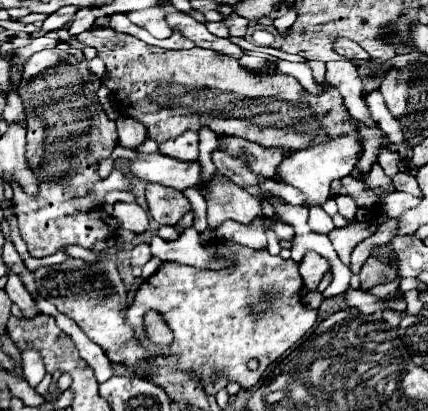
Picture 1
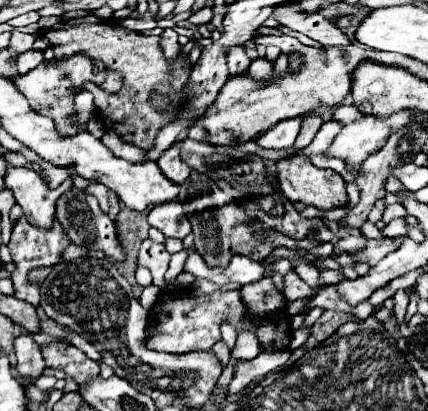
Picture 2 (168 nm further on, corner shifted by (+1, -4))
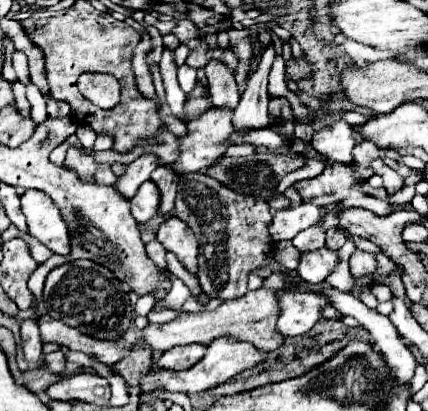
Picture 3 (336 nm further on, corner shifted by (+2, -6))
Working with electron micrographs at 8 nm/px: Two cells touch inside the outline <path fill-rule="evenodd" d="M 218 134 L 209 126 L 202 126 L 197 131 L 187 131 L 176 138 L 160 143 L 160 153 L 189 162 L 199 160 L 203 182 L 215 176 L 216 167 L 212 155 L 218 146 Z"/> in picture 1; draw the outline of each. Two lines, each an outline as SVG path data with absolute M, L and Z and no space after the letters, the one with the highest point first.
M202 126L198 130L199 135L199 157L201 164L203 182L211 180L215 176L216 167L212 155L218 146L218 134L209 126Z
M187 131L176 138L160 143L159 151L168 157L176 158L177 160L185 162L198 160L198 131Z

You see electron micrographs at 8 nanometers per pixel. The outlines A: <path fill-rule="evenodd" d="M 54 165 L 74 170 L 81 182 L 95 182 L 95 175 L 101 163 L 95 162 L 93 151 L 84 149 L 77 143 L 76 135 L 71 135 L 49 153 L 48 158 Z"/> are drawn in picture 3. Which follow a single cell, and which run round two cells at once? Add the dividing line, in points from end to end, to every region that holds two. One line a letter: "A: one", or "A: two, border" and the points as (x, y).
A: two, border (77, 143), (72, 143), (67, 148), (63, 158), (63, 165)

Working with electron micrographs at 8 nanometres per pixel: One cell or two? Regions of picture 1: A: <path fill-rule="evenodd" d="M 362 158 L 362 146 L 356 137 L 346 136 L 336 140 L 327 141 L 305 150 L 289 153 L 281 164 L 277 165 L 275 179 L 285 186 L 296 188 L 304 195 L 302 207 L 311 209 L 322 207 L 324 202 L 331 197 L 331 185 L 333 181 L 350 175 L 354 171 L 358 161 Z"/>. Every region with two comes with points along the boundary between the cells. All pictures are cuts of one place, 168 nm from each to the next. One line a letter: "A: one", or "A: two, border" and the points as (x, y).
A: one

